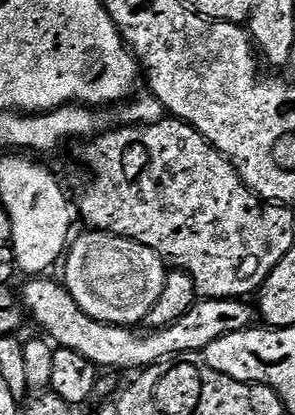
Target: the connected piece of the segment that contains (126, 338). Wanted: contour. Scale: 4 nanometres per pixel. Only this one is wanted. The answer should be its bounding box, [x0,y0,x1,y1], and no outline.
[19,276,255,372]

